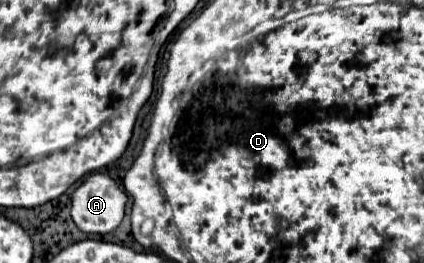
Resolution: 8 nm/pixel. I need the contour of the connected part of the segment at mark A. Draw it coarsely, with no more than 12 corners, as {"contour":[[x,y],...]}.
{"contour":[[107,173],[73,193],[71,217],[83,233],[121,225],[129,197]]}

